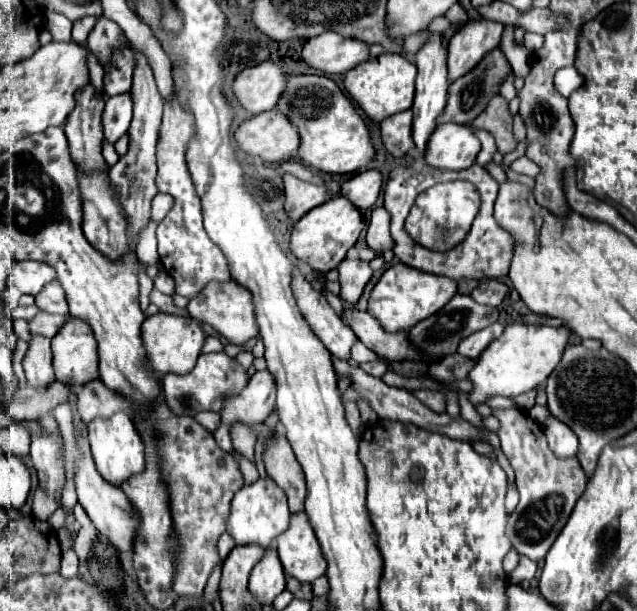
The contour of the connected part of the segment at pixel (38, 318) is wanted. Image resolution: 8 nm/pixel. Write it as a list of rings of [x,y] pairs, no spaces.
[[[37,313],[31,321],[29,321],[29,331],[31,333],[41,333],[45,337],[53,337],[63,323],[69,321],[69,315],[51,315],[51,313]]]

